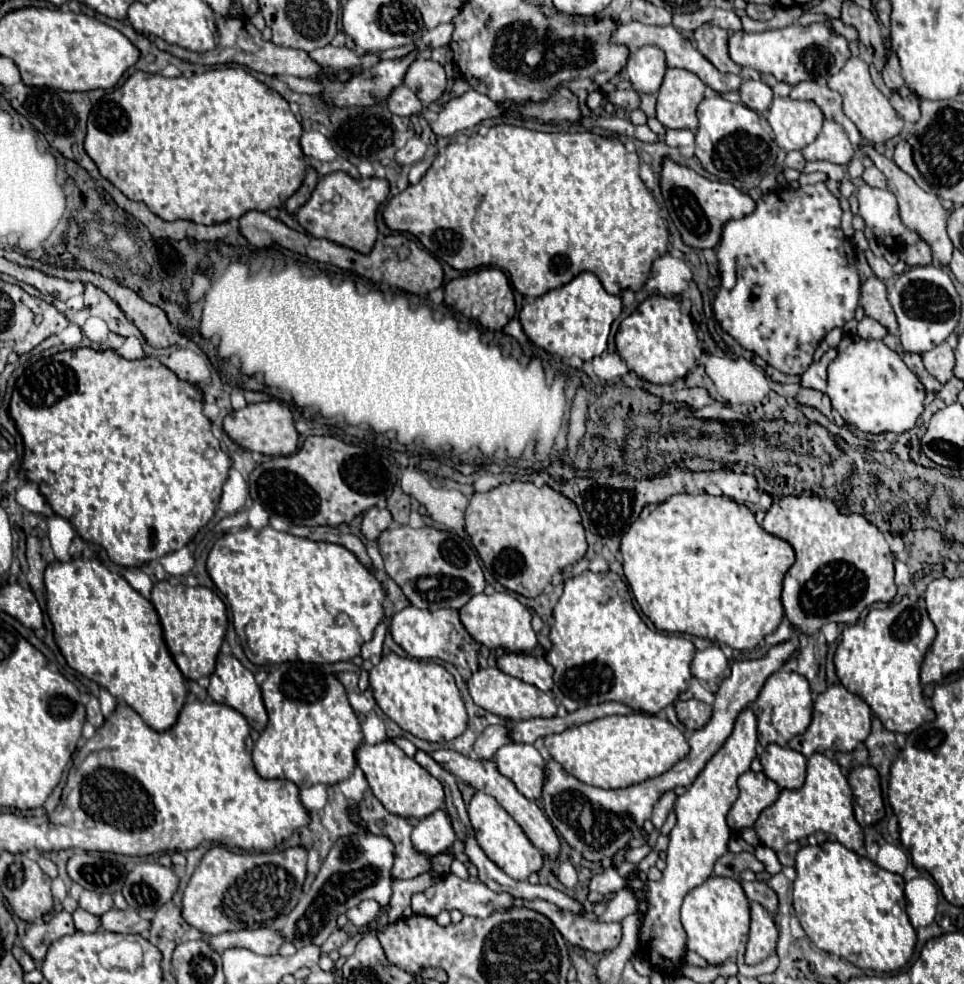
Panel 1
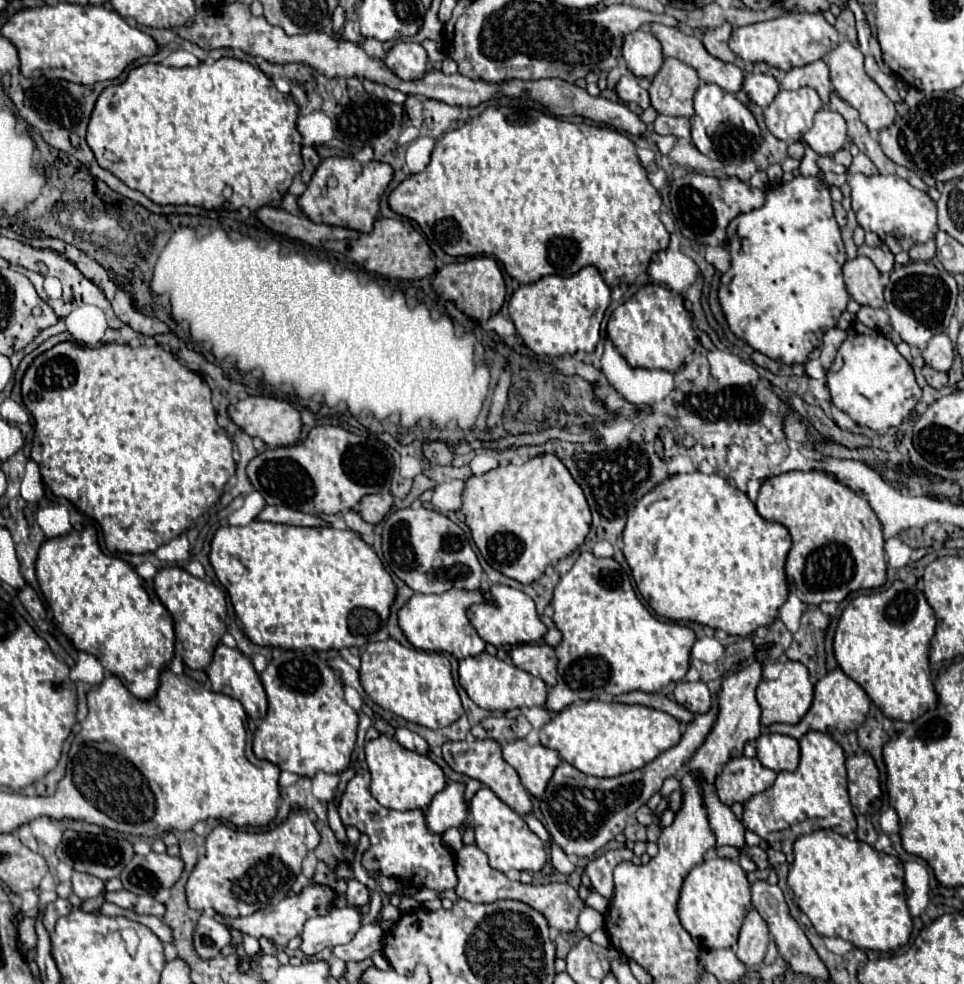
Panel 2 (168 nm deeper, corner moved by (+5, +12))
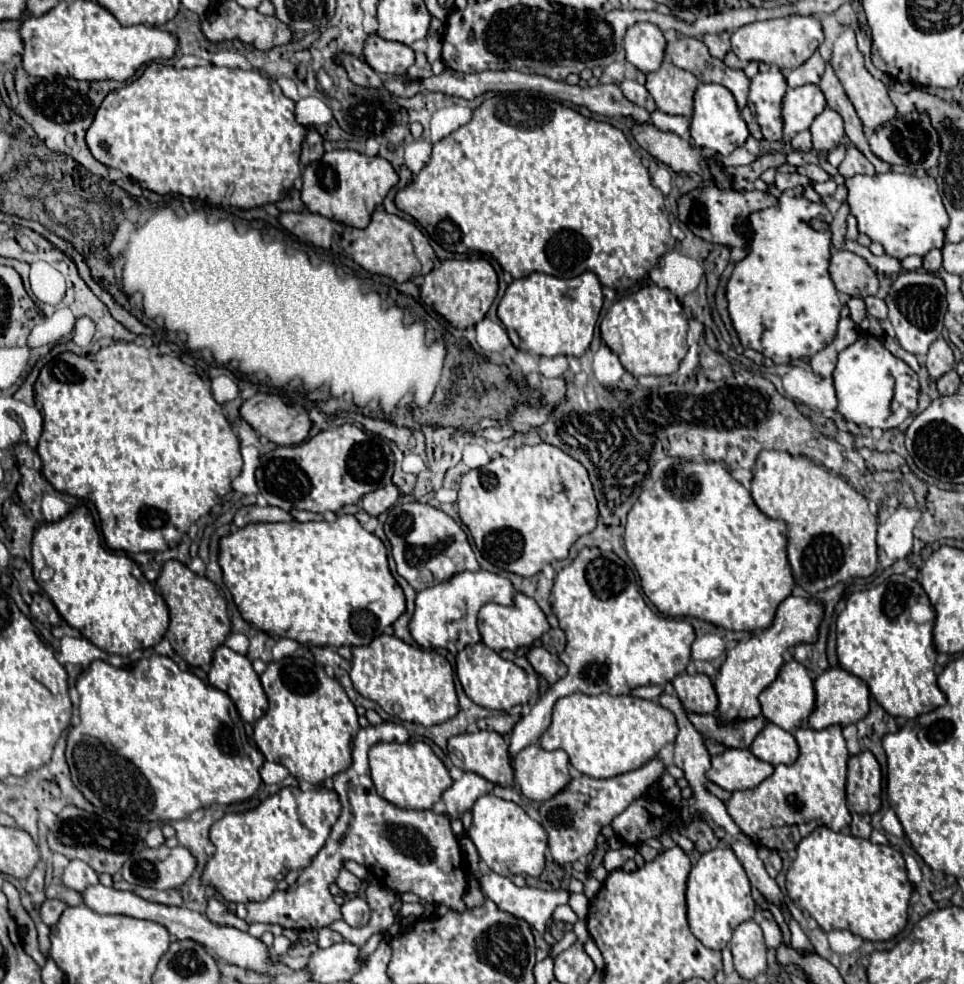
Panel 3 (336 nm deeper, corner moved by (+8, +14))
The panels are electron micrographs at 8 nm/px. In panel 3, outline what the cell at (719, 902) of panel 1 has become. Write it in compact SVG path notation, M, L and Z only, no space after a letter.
M719 845L703 853L697 865L691 869L687 881L687 917L693 935L705 947L721 951L729 943L735 927L753 919L753 913L755 901L751 897L751 883L733 849Z

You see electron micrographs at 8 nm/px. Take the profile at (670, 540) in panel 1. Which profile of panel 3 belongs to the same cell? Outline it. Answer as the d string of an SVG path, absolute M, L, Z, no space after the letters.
M715 461L677 463L677 465L669 467L669 471L665 473L665 477L661 481L657 481L651 489L645 489L627 515L625 549L627 549L629 559L635 563L637 571L641 575L641 587L643 587L645 595L651 599L651 603L661 613L665 613L669 617L697 617L697 619L703 619L707 623L713 623L717 627L731 629L731 631L753 632L755 629L767 629L775 617L779 603L791 595L793 585L795 585L791 565L787 561L787 525L779 519L771 519L765 513L761 513L759 507L755 505L751 493L739 481L735 481L731 477L731 473L725 469L725 465L715 463Z

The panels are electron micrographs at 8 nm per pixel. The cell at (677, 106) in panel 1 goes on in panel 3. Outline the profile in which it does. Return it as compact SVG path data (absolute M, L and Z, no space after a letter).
M665 59L657 71L647 73L645 83L659 111L683 117L693 115L693 93L697 85L699 79L693 73L675 67L669 59Z

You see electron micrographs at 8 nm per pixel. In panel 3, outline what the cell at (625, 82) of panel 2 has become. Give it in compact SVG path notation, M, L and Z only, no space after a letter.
M623 81L623 83L621 83L621 91L623 91L623 95L625 95L629 101L633 101L635 105L647 109L649 113L653 113L653 111L657 109L651 93L649 93L643 85L639 85L637 81Z

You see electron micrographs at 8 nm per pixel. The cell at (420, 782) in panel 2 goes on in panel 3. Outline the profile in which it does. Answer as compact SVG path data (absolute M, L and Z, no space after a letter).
M425 741L375 743L369 749L369 765L377 793L401 809L431 809L441 801L443 791L453 783L449 769Z

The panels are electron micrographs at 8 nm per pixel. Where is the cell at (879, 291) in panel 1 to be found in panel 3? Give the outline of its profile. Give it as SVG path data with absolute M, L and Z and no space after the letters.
M845 249L831 253L829 273L837 291L849 297L865 299L869 295L875 295L879 289L879 281L871 265L863 257Z

